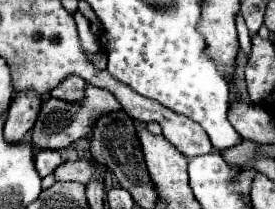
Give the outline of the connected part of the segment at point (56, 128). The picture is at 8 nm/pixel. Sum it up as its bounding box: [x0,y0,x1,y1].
[31,85,121,149]

